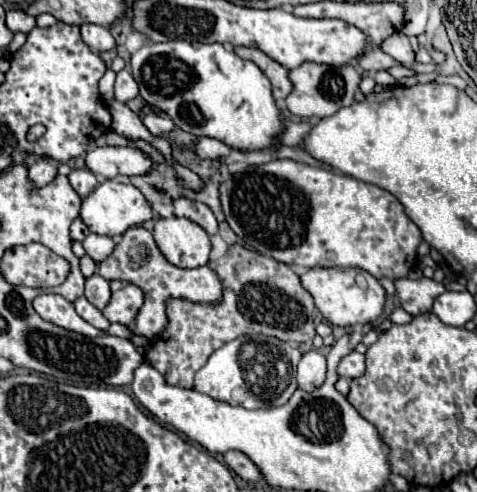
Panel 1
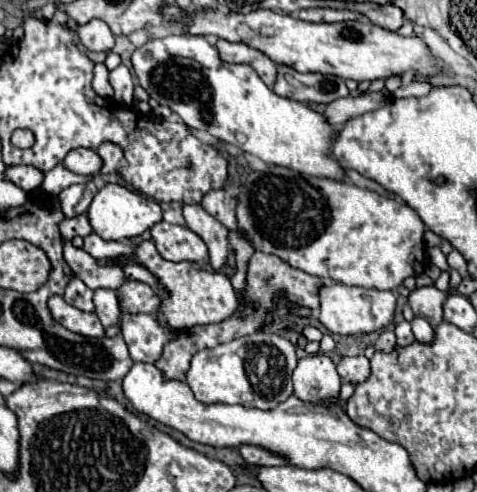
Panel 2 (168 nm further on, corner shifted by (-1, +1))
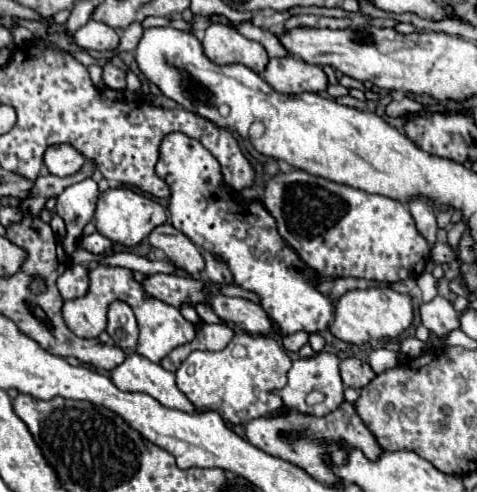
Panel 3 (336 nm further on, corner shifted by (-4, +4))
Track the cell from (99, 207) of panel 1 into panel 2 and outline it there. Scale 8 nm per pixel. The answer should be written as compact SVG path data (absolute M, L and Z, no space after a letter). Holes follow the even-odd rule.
M108 183L104 185L92 199L90 209L88 209L88 219L92 229L106 241L120 241L124 237L138 237L146 229L150 229L154 223L162 221L162 209L160 205L136 191L126 189L124 185L118 183Z

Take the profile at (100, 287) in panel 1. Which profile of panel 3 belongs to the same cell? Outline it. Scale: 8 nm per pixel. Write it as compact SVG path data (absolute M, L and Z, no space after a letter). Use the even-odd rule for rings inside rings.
M115 302L109 306L109 322L107 322L107 334L113 338L115 346L119 346L123 352L135 350L137 346L137 322L133 316L133 310L123 304Z

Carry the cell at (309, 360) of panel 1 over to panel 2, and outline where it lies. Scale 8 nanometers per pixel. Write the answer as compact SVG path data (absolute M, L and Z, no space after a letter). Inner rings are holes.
M324 353L306 355L304 359L300 359L294 369L292 381L294 395L304 401L338 397L338 389L342 383L334 361Z

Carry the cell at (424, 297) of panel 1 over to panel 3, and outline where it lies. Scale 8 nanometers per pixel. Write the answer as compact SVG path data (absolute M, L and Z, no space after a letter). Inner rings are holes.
M437 296L427 304L421 304L421 322L429 332L433 332L439 340L445 340L445 336L459 328L459 314L453 310L451 302Z

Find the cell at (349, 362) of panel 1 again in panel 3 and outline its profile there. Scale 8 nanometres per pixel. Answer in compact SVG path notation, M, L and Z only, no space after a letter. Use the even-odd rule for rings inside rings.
M345 358L341 362L341 378L343 378L343 384L345 386L355 388L355 390L361 390L363 386L367 386L375 378L375 372L363 360Z

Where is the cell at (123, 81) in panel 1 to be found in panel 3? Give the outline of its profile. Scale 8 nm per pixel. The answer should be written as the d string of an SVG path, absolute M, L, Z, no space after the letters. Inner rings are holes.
M105 64L103 66L103 82L107 88L113 90L125 90L125 72L119 70L113 64Z

